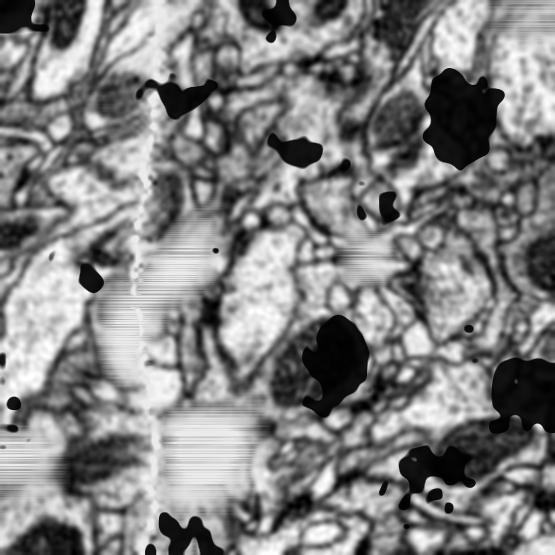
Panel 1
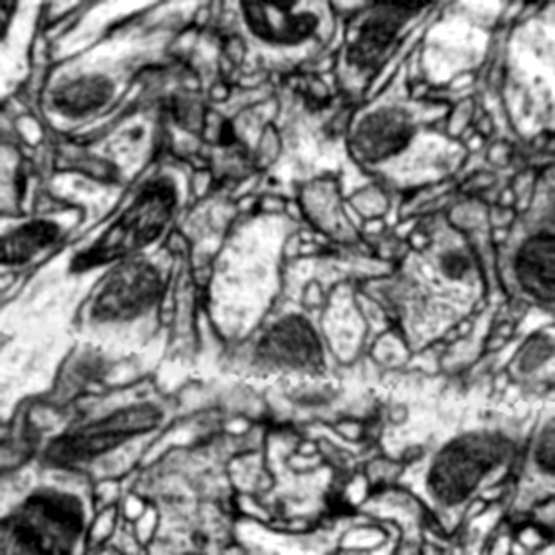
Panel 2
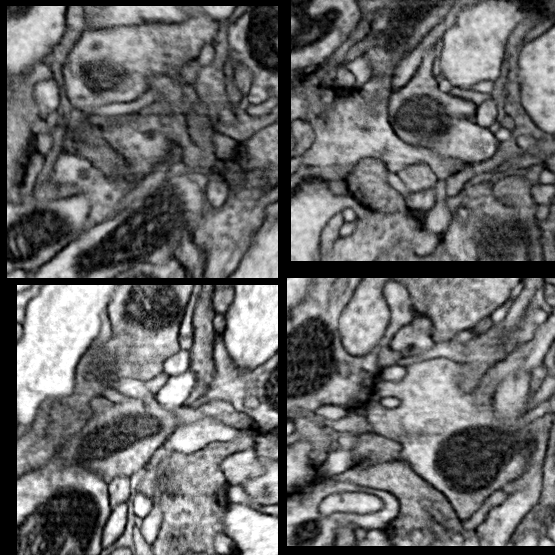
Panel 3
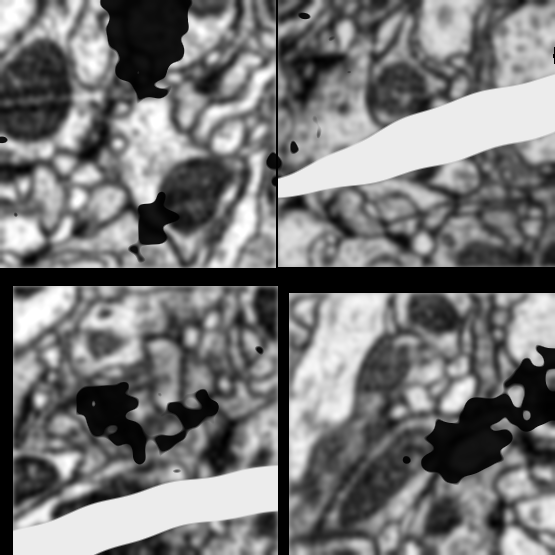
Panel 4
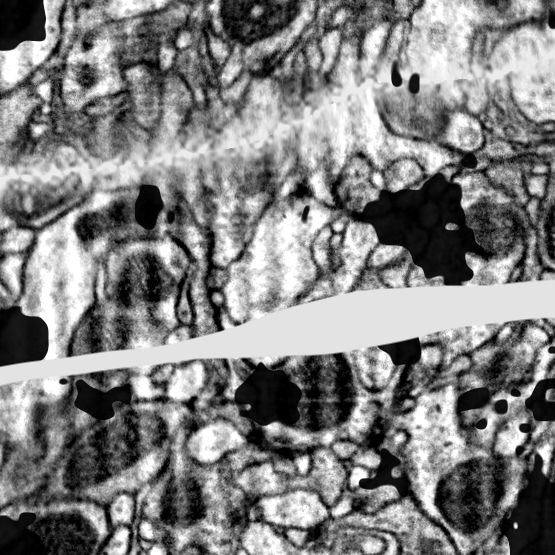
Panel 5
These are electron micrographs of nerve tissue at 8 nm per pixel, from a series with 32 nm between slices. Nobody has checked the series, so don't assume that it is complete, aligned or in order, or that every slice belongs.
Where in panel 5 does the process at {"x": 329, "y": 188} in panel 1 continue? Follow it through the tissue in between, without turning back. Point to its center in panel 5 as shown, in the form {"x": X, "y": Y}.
{"x": 354, "y": 189}

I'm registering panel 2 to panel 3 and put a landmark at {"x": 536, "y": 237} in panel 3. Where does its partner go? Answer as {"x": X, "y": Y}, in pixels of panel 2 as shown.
{"x": 494, "y": 261}

